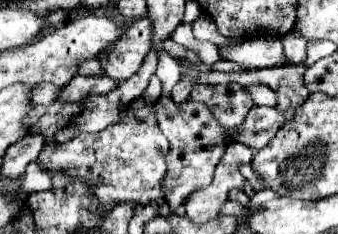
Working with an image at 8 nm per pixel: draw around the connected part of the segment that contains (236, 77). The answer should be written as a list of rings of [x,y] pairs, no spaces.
[[[289,65],[287,69],[269,69],[269,71],[231,71],[231,73],[219,73],[219,71],[199,71],[193,77],[193,85],[227,85],[227,83],[239,83],[239,85],[253,85],[263,83],[271,87],[277,95],[281,95],[281,113],[287,109],[297,109],[311,97],[307,87],[303,87],[303,69],[299,65]]]

